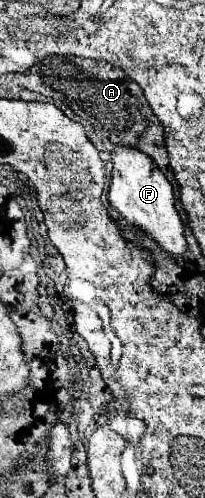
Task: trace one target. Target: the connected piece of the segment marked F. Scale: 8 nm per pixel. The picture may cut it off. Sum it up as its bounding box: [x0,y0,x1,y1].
[109,146,187,256]

